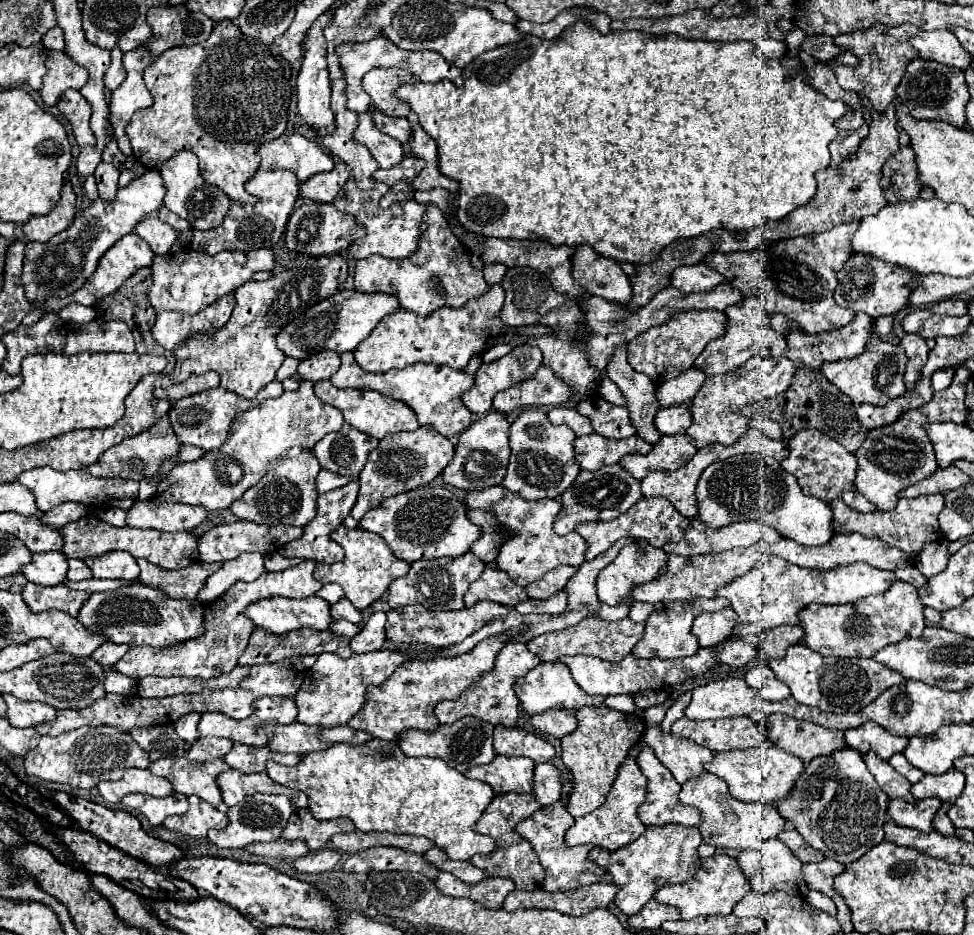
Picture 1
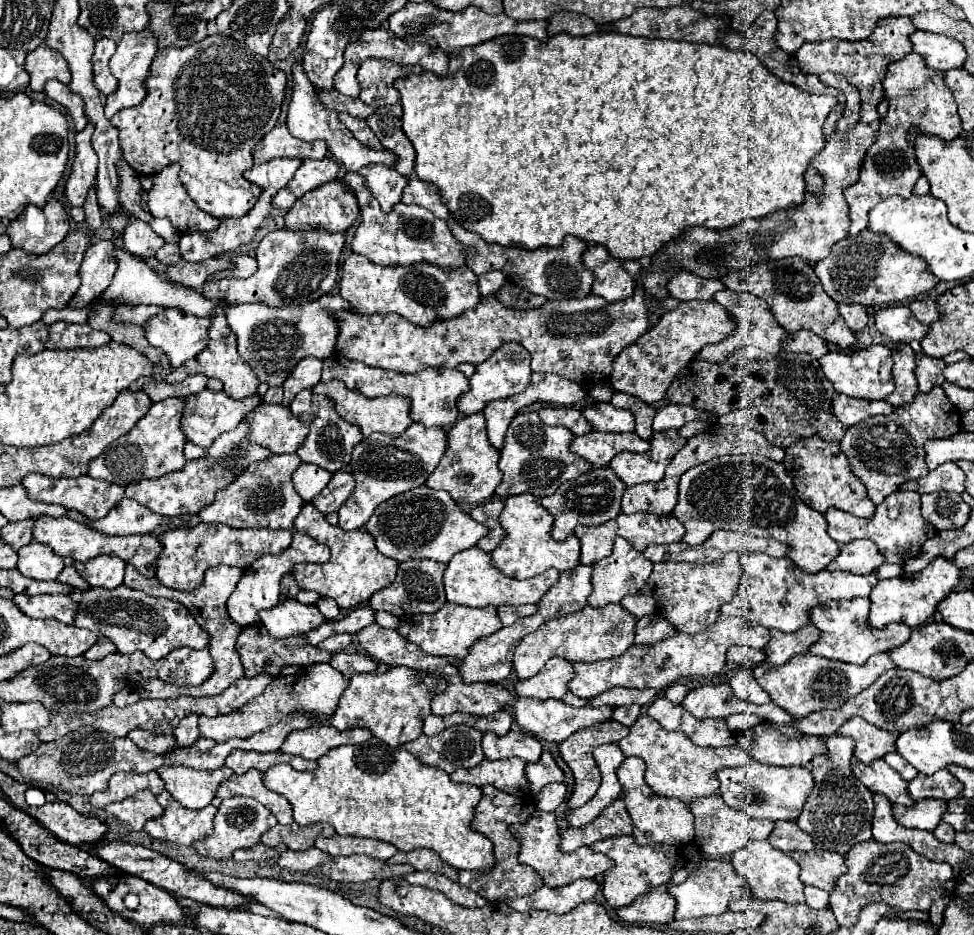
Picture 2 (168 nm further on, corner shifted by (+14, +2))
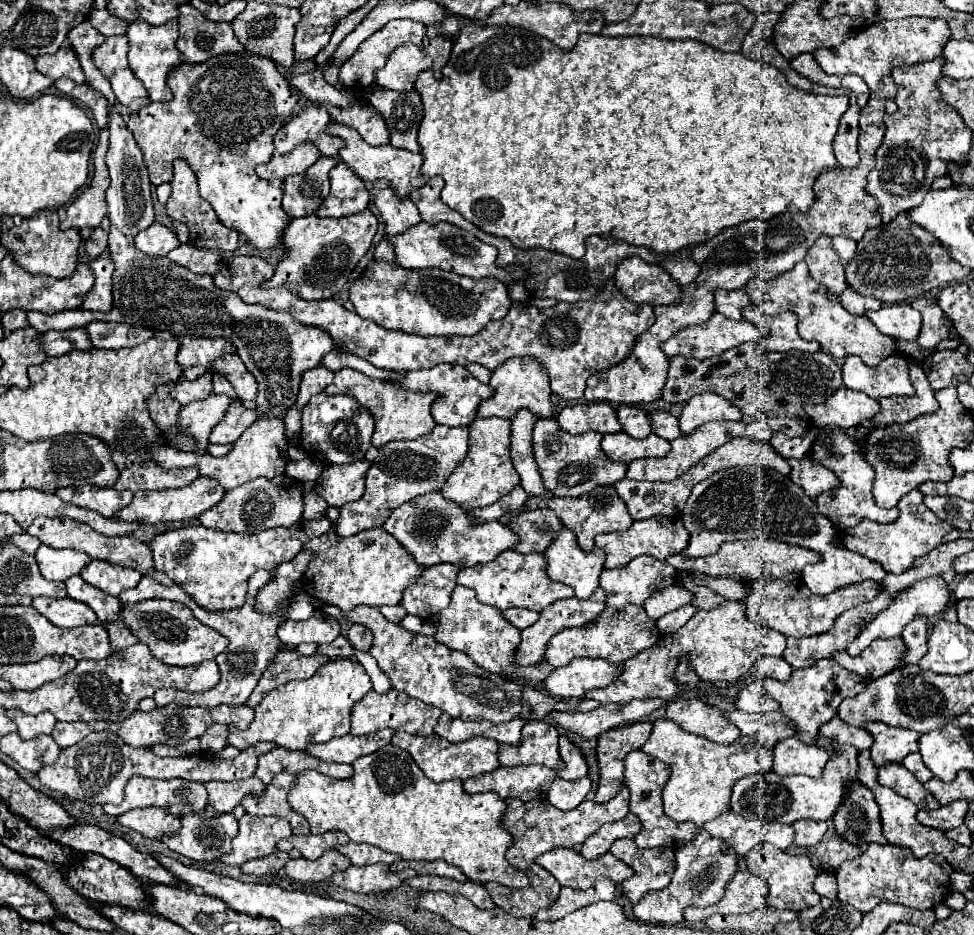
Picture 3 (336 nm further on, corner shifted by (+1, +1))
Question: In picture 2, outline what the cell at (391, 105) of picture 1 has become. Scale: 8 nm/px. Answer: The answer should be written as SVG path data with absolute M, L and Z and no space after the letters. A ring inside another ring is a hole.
M370 58L362 62L358 70L358 82L360 82L360 100L378 108L384 104L396 104L398 102L398 90L394 88L396 78L404 78L410 74L420 74L422 68L418 65L400 66L394 62L382 62L376 58Z

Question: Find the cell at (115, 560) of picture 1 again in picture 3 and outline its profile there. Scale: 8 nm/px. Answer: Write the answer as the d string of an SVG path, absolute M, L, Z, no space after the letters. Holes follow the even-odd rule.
M93 559L79 575L83 581L105 591L107 595L119 595L125 589L133 589L141 579L141 573L135 569L119 569L117 565L107 565L107 561L97 559Z

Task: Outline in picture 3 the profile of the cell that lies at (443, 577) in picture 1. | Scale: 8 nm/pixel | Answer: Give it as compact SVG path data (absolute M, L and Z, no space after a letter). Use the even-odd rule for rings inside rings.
M451 563L427 567L423 575L405 589L401 607L405 607L409 615L417 615L423 619L437 615L451 601L453 587L457 585L457 573L459 567Z

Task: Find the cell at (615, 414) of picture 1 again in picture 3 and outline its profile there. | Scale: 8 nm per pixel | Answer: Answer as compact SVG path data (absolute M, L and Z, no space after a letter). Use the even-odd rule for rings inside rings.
M621 405L617 409L617 417L623 425L623 431L635 439L643 439L647 437L653 429L651 429L651 417L645 409L641 407L629 407L629 405Z

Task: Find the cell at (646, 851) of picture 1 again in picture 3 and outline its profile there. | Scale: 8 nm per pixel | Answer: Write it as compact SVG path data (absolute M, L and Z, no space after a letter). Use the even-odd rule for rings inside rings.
M619 839L611 845L611 855L625 861L635 875L623 883L623 891L631 903L641 901L649 891L665 889L675 871L675 855L669 847L641 849L633 839Z

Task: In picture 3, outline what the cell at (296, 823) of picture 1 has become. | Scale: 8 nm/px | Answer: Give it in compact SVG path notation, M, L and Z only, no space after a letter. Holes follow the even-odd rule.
M331 831L331 833L325 833L325 835L307 835L307 837L295 837L293 835L293 837L289 837L289 841L295 849L301 851L301 855L305 859L317 859L327 849L335 849L337 845L349 843L349 837L345 833Z

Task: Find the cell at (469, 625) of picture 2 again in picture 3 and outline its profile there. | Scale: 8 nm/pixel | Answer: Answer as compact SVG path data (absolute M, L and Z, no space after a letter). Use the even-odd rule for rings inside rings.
M457 585L451 595L451 603L447 609L443 609L437 619L435 619L435 639L443 643L449 649L465 651L479 667L499 673L503 677L511 679L521 679L521 681L531 681L531 683L543 683L547 675L553 671L553 667L547 661L541 661L539 665L527 665L519 667L515 665L515 651L521 643L521 631L515 629L515 625L503 621L501 611L491 609L489 605L481 605L475 599L475 591Z

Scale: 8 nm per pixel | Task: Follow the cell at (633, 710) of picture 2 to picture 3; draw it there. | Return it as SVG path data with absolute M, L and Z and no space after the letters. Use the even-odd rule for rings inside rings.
M727 601L709 611L697 611L679 631L661 637L651 649L641 651L623 663L621 675L603 689L587 691L587 699L625 705L631 699L673 699L677 693L677 683L673 681L673 671L677 657L689 655L691 669L697 671L701 681L735 681L745 675L753 663L765 655L781 657L785 651L785 637L773 629L755 625L745 615L743 601Z

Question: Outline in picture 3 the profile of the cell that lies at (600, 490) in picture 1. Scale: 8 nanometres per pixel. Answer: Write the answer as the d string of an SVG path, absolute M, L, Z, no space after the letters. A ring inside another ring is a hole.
M599 487L599 489L591 491L591 493L585 493L579 499L551 497L547 507L553 509L557 513L557 517L563 521L563 525L577 535L579 547L583 551L591 551L595 547L595 543L593 543L595 535L599 535L599 533L613 533L613 531L625 531L633 523L631 515L627 513L627 507L623 505L623 499L615 497L615 489L613 487Z

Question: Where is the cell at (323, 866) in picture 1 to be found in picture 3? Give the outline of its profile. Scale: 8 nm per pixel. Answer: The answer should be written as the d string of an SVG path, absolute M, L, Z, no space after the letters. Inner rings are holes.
M327 851L315 861L307 859L291 859L285 865L285 873L295 881L327 881L335 871L345 871L351 865L347 857L343 857L339 851Z

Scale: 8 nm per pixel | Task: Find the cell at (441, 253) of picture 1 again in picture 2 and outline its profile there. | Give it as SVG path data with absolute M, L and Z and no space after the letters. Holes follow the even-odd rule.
M352 254L342 268L340 296L352 304L356 314L390 314L396 312L418 326L430 326L434 320L456 318L468 308L476 308L480 300L474 272L466 266L440 268L436 264L418 262L410 266L376 266L364 256Z

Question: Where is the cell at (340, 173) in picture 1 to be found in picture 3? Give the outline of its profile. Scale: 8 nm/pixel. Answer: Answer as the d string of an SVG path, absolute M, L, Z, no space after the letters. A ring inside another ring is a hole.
M319 157L305 173L285 177L283 209L289 217L305 217L319 209L329 195L329 171L335 165L335 157Z

